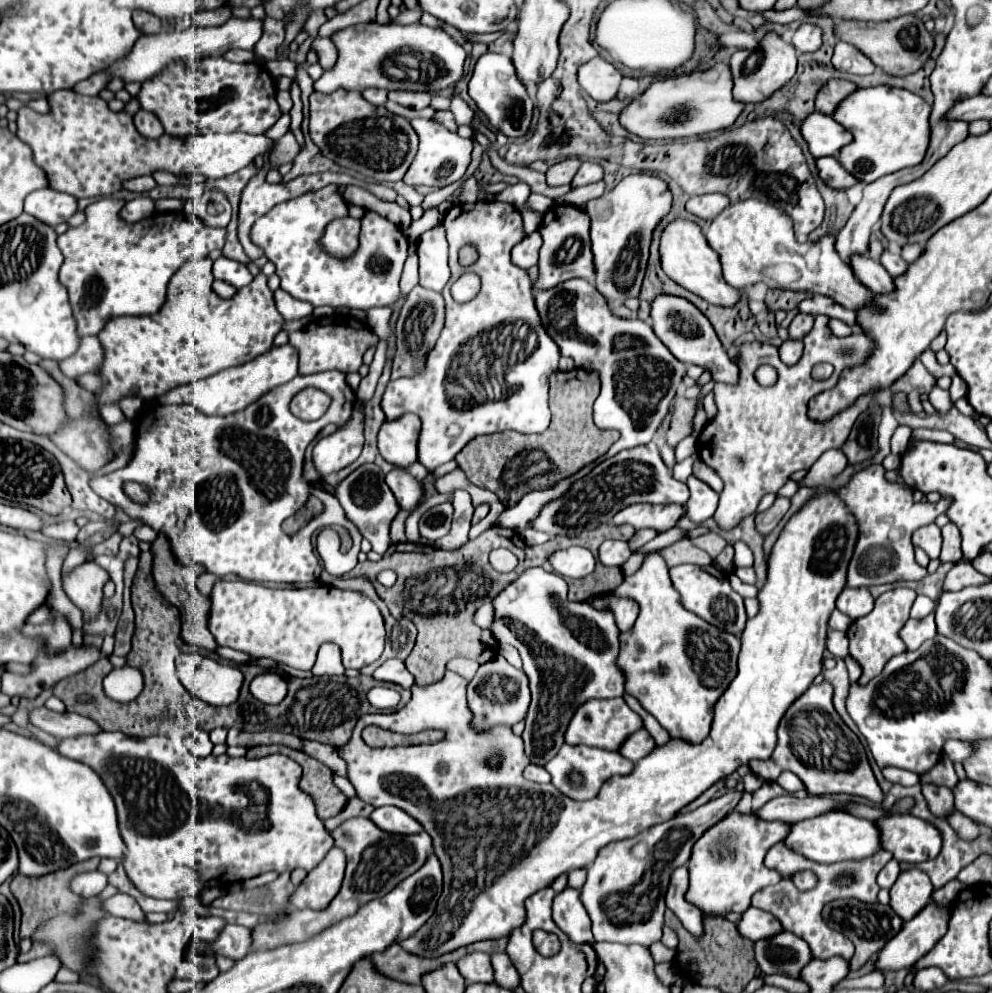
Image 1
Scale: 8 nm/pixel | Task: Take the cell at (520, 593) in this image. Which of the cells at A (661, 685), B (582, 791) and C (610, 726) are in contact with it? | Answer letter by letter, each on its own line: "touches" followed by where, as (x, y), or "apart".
A: touches (620, 665)
B: touches (555, 754)
C: touches (581, 704)

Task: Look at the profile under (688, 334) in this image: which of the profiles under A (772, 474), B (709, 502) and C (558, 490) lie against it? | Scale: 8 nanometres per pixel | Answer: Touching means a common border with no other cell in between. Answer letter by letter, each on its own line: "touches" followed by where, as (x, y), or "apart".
A: touches (731, 384)
B: apart
C: touches (665, 345)

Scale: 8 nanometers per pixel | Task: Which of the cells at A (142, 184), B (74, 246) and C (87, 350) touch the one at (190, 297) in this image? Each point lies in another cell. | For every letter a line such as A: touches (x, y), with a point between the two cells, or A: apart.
A: apart
B: touches (165, 296)
C: touches (104, 353)

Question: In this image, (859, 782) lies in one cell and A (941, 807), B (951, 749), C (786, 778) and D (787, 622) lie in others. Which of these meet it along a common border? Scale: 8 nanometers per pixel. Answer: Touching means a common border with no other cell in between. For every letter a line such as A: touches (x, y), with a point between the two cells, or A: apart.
A: apart
B: apart
C: touches (795, 775)
D: touches (777, 728)

